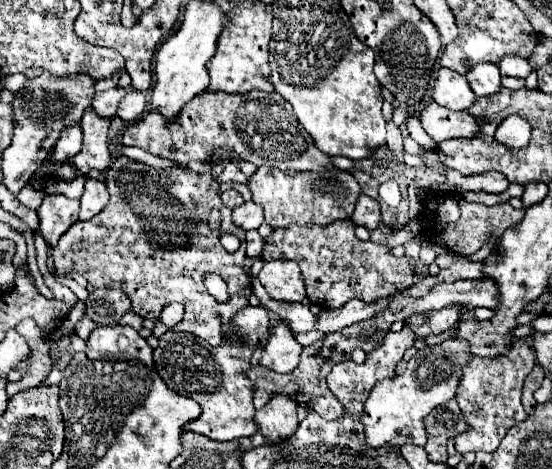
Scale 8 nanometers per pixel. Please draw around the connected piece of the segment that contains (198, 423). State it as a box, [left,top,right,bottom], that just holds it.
[154,332,258,442]

